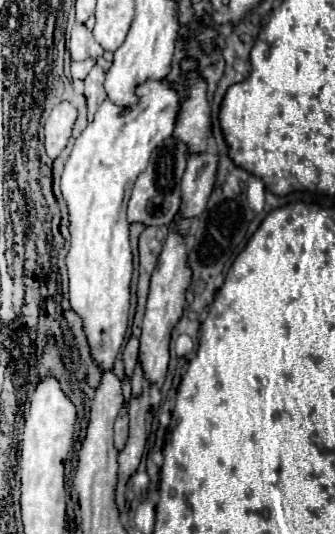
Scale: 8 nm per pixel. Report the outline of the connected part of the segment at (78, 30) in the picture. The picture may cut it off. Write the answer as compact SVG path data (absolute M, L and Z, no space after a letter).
M74 24L70 32L70 54L72 60L84 60L88 56L98 58L102 56L102 46L94 40L92 30L88 30L84 24Z

